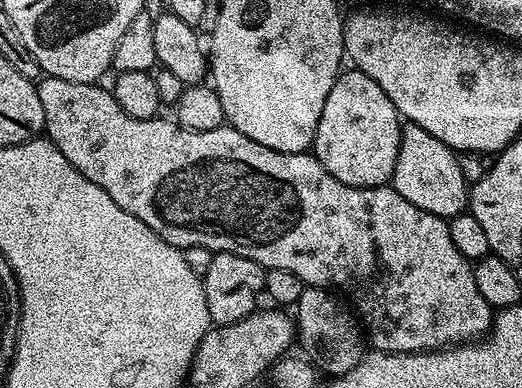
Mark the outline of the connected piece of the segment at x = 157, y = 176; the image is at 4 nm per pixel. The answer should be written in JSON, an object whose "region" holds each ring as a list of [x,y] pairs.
{"region":[[[44,76],[38,82],[37,88],[41,99],[41,111],[45,111],[43,127],[46,140],[52,141],[57,151],[61,151],[61,155],[65,155],[65,159],[69,159],[69,163],[73,163],[73,167],[77,167],[77,171],[81,171],[81,175],[89,179],[89,183],[97,183],[97,187],[101,187],[101,191],[105,191],[105,195],[109,195],[109,199],[113,199],[113,203],[117,203],[121,211],[129,211],[129,215],[141,219],[145,227],[157,231],[157,235],[161,235],[161,239],[165,239],[170,245],[176,245],[182,250],[189,247],[209,247],[214,254],[236,253],[253,259],[258,265],[263,266],[264,270],[293,271],[293,275],[297,275],[297,279],[301,279],[304,286],[338,291],[343,295],[348,293],[355,300],[353,309],[369,338],[370,348],[380,353],[422,353],[433,349],[446,349],[453,345],[478,341],[490,330],[493,320],[491,305],[485,303],[481,291],[477,291],[472,262],[467,261],[465,255],[461,255],[461,251],[457,251],[444,218],[430,214],[429,211],[419,210],[387,185],[377,185],[374,189],[355,189],[351,185],[341,183],[333,179],[333,175],[329,175],[329,171],[325,171],[322,163],[310,152],[286,153],[261,147],[261,143],[253,143],[249,135],[241,135],[241,131],[231,128],[226,123],[213,131],[193,131],[183,128],[174,120],[166,121],[166,116],[163,115],[153,119],[133,119],[133,115],[125,115],[125,111],[121,111],[114,92],[110,88],[102,89],[103,87],[99,83],[69,83],[69,79]]]}

